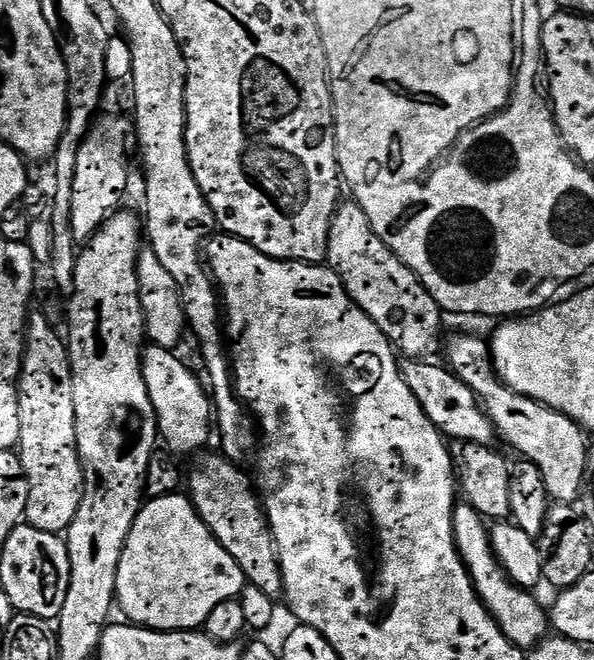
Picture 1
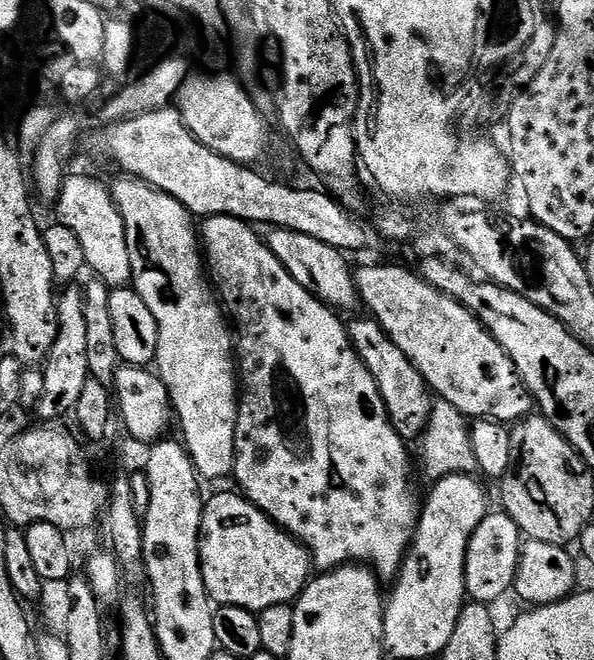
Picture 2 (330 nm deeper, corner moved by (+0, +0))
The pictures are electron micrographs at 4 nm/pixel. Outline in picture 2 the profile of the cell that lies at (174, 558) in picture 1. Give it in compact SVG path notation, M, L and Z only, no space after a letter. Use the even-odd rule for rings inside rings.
M239 491L209 495L200 527L200 565L208 595L217 605L238 606L259 614L270 606L292 604L308 585L314 565L308 549L279 528Z

